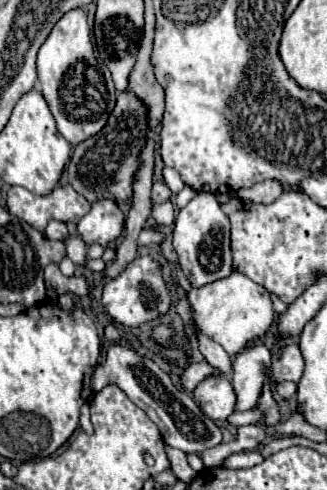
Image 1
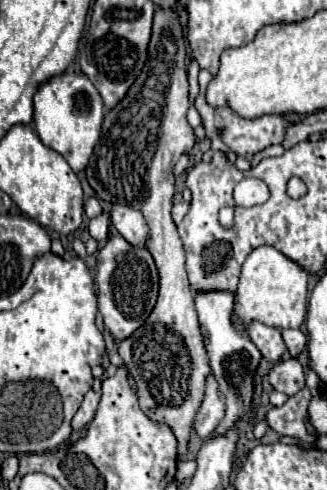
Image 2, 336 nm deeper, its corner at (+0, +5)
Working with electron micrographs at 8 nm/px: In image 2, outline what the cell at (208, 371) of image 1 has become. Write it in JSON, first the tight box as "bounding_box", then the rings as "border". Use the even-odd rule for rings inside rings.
{"bounding_box":[269,358,305,396],"border":[[[287,358],[279,364],[275,364],[275,368],[271,368],[269,382],[273,384],[275,390],[279,390],[287,396],[293,396],[305,388],[303,366],[299,364],[297,358]]]}

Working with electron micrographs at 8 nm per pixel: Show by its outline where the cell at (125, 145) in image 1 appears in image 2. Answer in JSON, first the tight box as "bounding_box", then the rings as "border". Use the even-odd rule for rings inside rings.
{"bounding_box":[85,8,211,458],"border":[[[155,8],[153,18],[153,36],[149,42],[149,58],[145,62],[145,68],[141,70],[139,78],[127,92],[127,96],[105,114],[103,120],[103,136],[97,144],[89,166],[85,170],[87,182],[95,190],[99,200],[105,202],[121,202],[127,204],[139,212],[143,212],[143,218],[149,226],[149,240],[147,248],[155,258],[157,270],[159,270],[159,298],[157,304],[149,316],[149,320],[127,340],[119,344],[119,356],[123,358],[129,374],[135,380],[135,392],[139,398],[139,406],[151,420],[157,424],[165,424],[171,428],[171,432],[177,438],[177,458],[185,458],[189,434],[193,430],[195,412],[199,410],[199,404],[203,402],[205,394],[205,380],[211,372],[207,350],[203,344],[201,328],[197,322],[195,302],[189,288],[185,264],[183,264],[183,242],[179,240],[177,226],[171,218],[171,206],[173,206],[173,194],[175,194],[175,176],[173,166],[179,160],[183,152],[191,152],[195,144],[195,132],[191,124],[187,122],[187,110],[189,110],[189,82],[187,82],[187,66],[185,66],[185,38],[183,38],[183,26],[179,20],[177,8]]]}

